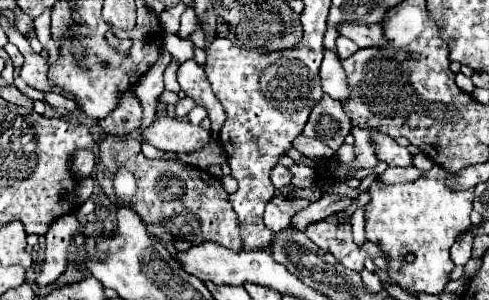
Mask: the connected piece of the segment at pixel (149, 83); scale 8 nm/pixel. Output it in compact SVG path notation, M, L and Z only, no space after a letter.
M161 51L159 61L135 85L137 97L141 99L141 105L145 107L141 123L142 130L151 125L155 119L153 107L157 103L157 97L163 93L163 71L169 63L171 63L171 55L167 51Z

